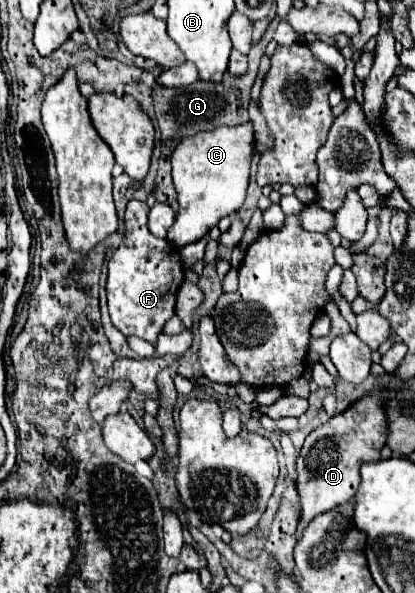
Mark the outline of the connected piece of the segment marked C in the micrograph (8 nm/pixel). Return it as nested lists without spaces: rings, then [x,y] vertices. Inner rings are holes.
[[[253,122],[233,128],[223,126],[207,134],[195,134],[191,138],[183,138],[183,142],[177,144],[171,154],[171,166],[179,212],[167,232],[167,240],[171,244],[181,248],[201,240],[213,226],[219,224],[221,218],[241,210],[249,184],[253,144]]]

